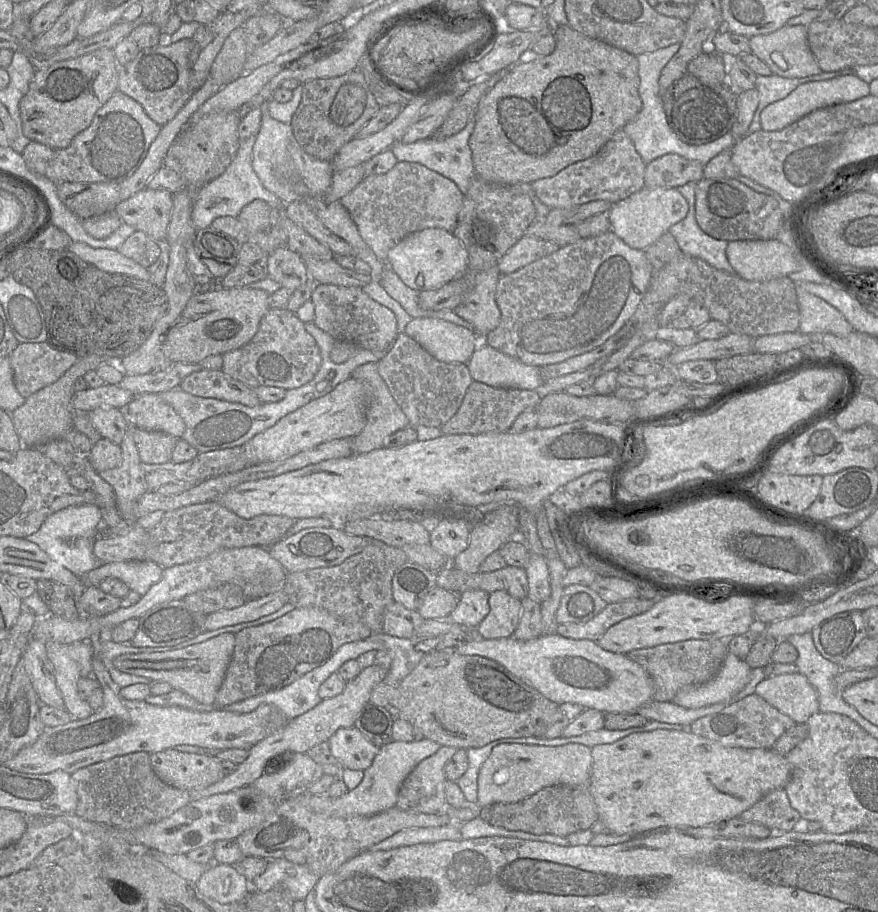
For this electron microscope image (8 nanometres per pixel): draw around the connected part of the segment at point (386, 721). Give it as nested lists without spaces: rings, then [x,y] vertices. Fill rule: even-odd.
[[[368,703],[356,718],[354,727],[376,747],[382,748],[393,741],[395,716],[391,708]]]

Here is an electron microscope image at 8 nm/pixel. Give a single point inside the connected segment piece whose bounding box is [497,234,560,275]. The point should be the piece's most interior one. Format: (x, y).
(527, 249)

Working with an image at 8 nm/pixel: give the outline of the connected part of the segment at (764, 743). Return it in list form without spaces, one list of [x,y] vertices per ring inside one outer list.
[[[753,693],[729,703],[717,713],[695,720],[691,724],[691,732],[726,747],[769,749],[786,731],[795,725],[796,723],[792,718]]]

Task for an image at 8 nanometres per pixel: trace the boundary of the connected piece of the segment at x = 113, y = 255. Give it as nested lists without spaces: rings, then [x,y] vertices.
[[[72,241],[67,249],[75,253],[82,260],[93,264],[103,271],[125,274],[150,281],[150,274],[147,268],[124,256],[117,250],[93,248],[80,241]]]

